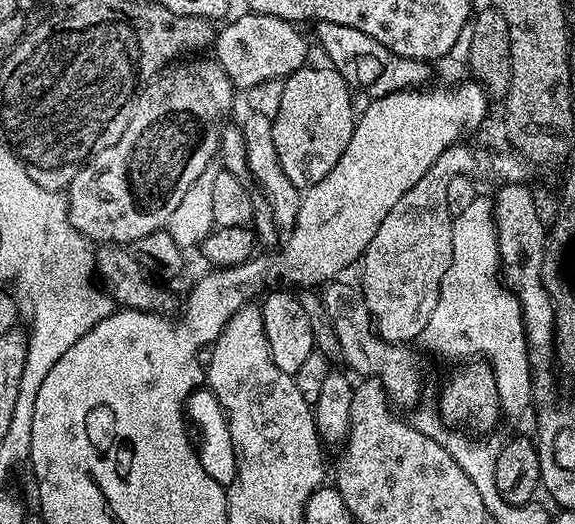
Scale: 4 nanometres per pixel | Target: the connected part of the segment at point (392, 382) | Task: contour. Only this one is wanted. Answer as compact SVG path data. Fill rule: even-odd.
M344 281L325 282L319 291L322 304L326 304L326 312L330 312L330 320L334 320L334 328L338 332L338 344L342 344L343 365L353 375L379 378L389 399L397 407L412 405L415 407L417 405L415 402L420 398L420 366L416 363L415 356L408 351L411 349L407 345L385 342L376 333L372 315L364 303L364 295L353 283L351 286Z

